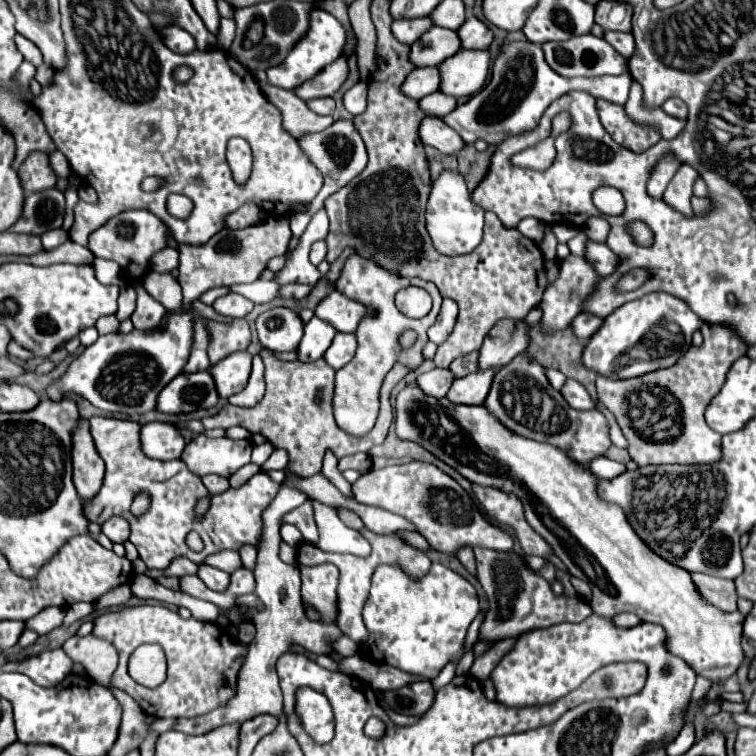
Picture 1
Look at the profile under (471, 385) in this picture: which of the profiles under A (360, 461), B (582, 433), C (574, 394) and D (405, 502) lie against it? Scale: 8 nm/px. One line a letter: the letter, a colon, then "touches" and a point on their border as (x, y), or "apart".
A: apart
B: touches (489, 387)
C: apart
D: apart

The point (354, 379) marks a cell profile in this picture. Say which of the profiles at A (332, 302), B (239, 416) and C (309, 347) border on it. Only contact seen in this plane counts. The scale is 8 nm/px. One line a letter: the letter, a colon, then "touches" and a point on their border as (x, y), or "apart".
A: touches (358, 303)
B: touches (377, 413)
C: apart

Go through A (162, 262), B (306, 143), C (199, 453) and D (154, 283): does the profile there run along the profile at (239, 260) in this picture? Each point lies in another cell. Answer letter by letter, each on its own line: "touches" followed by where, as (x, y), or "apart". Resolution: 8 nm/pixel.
A: touches (177, 259)
B: touches (289, 226)
C: apart
D: touches (181, 291)

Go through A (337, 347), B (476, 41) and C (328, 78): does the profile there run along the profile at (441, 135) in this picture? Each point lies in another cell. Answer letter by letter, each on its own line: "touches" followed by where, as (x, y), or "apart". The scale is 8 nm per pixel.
A: apart
B: apart
C: apart

